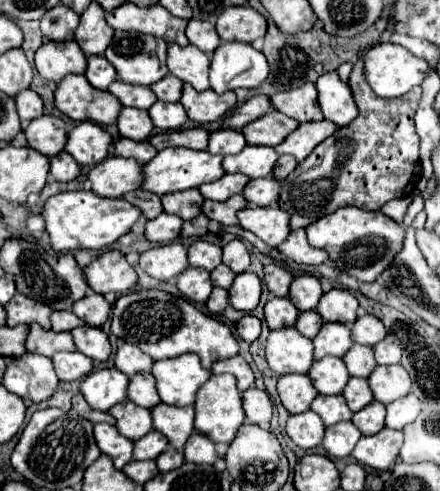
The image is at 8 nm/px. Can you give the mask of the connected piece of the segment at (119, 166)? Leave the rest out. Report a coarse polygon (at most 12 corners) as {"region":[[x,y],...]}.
{"region":[[108,156],[88,174],[92,192],[122,198],[142,188],[144,166]]}

